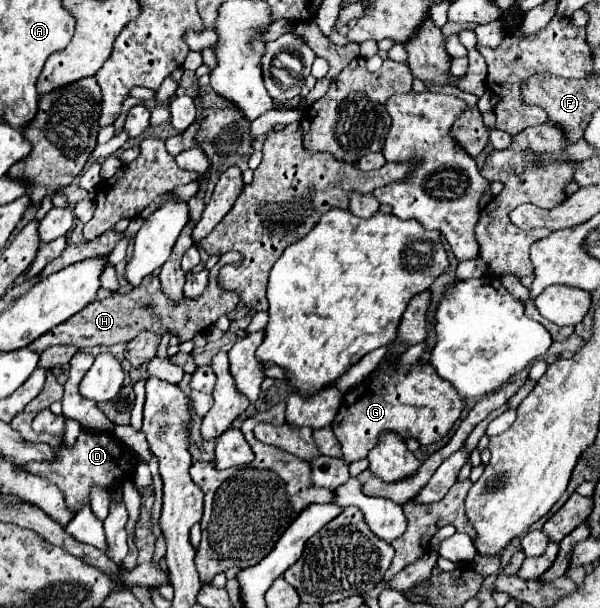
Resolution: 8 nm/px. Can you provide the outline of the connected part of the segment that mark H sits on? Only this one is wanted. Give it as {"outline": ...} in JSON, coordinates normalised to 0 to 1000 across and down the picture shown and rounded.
{"outline":[[[397,413],[373,416],[367,423],[367,429],[353,439],[347,472],[340,475],[340,482],[330,492],[307,488],[303,495],[283,495],[270,482],[270,469],[267,469],[263,452],[250,452],[247,459],[240,459],[240,465],[233,472],[223,472],[213,485],[187,485],[170,495],[157,492],[153,498],[147,498],[147,505],[140,505],[120,525],[113,525],[113,531],[90,538],[87,544],[80,544],[80,551],[70,551],[70,558],[60,558],[50,567],[60,571],[60,577],[73,577],[77,571],[100,567],[100,564],[123,567],[130,574],[143,574],[143,571],[157,571],[157,567],[213,564],[237,544],[253,544],[260,551],[283,544],[287,551],[300,554],[300,564],[317,561],[323,551],[343,548],[350,541],[350,535],[360,531],[360,525],[367,525],[370,518],[380,518],[383,512],[393,508],[393,498],[400,495],[400,488],[390,479],[367,479],[360,472],[360,452],[370,436],[400,433],[400,426],[403,426],[403,419]]]}

